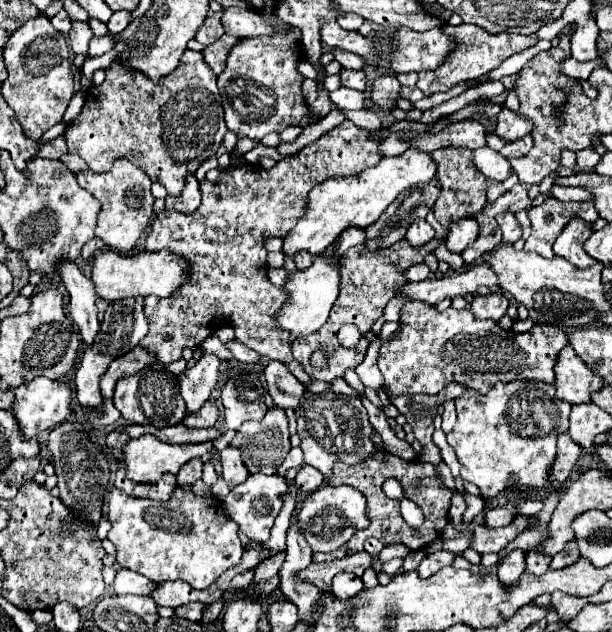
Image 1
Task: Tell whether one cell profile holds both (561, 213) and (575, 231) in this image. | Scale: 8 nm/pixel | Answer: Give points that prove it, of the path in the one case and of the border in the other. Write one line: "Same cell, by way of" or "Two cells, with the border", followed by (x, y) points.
Two cells, with the border (556, 254), (553, 251), (553, 243), (555, 243), (564, 226), (567, 226), (571, 219), (580, 218), (580, 220), (593, 222)

